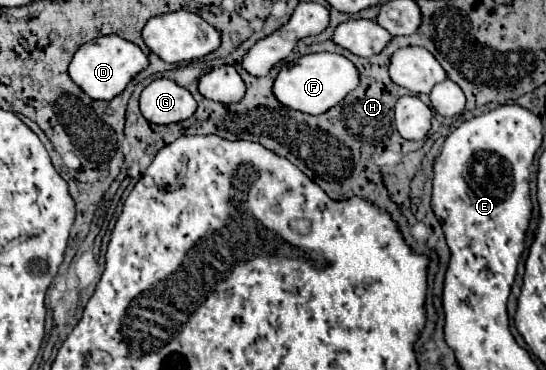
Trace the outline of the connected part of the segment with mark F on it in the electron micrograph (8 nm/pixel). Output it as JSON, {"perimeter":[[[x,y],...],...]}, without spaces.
{"perimeter":[[[312,53],[282,65],[278,77],[274,79],[272,93],[282,105],[290,109],[296,109],[308,115],[320,115],[320,113],[326,113],[336,103],[340,103],[350,91],[358,87],[358,83],[360,83],[358,71],[346,57],[334,55],[334,53]]]}

